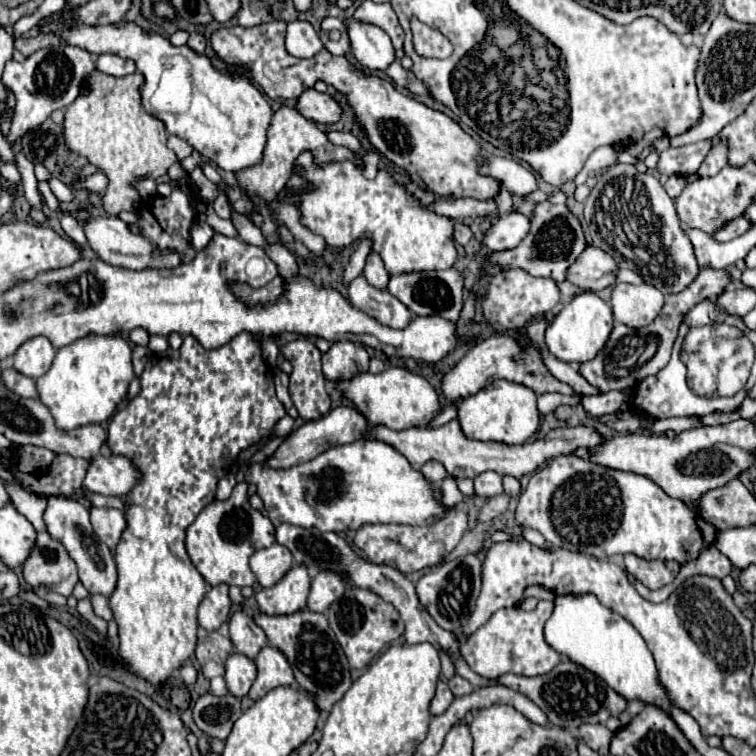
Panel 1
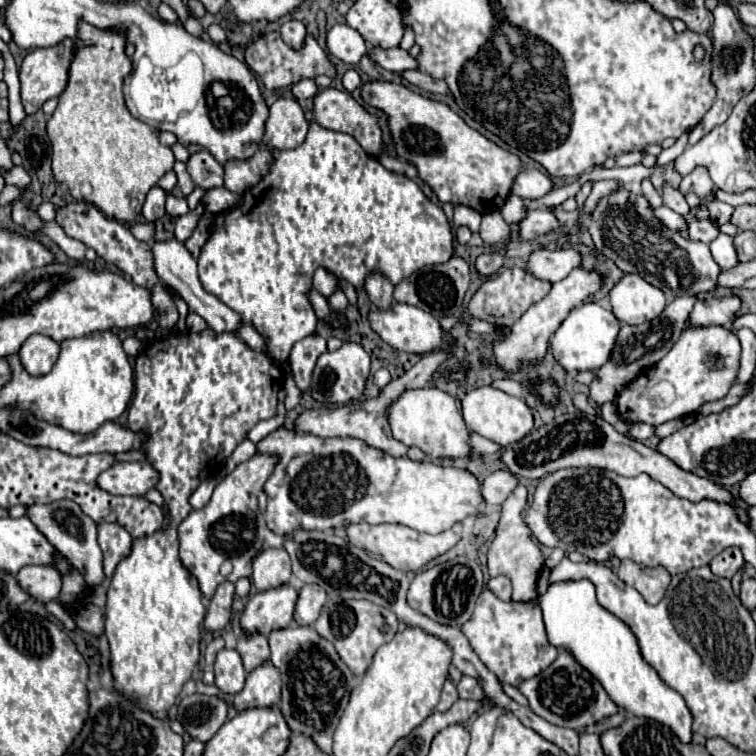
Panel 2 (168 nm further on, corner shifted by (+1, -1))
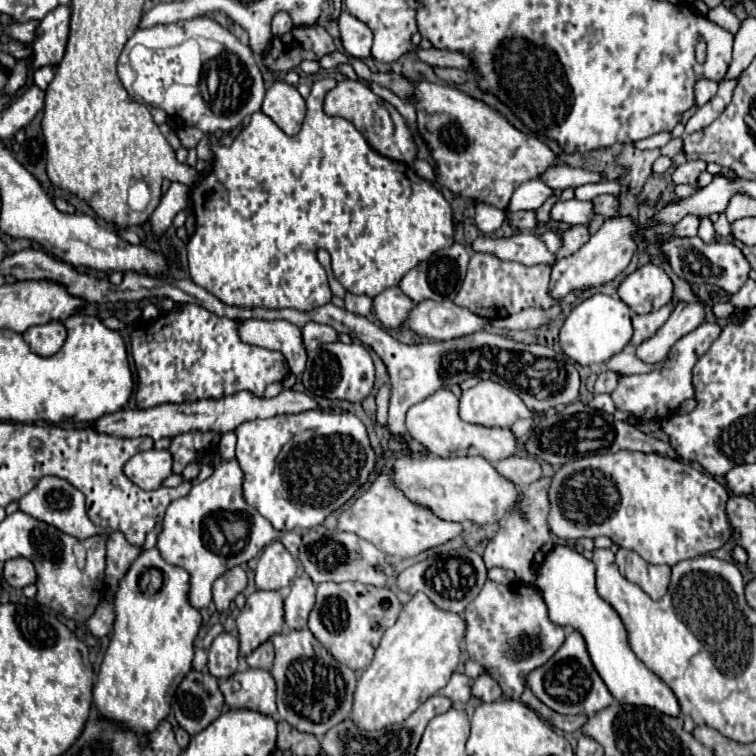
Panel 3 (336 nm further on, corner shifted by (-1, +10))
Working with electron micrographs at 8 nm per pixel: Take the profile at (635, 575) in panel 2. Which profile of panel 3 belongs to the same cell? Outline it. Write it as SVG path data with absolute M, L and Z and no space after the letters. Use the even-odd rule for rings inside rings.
M618 549L616 553L616 563L622 571L622 575L640 585L652 599L660 599L670 581L670 567L668 565L652 565L646 563L638 553L630 549Z

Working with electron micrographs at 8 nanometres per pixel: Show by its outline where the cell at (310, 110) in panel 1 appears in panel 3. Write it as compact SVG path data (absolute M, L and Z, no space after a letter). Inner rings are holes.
M344 79L344 81L336 83L336 87L326 93L324 111L328 115L334 115L334 117L338 115L338 117L354 123L354 127L366 137L366 141L372 145L372 149L376 149L380 155L394 159L394 161L402 161L406 165L410 165L414 161L416 145L412 141L412 135L406 127L404 117L390 103L386 103L382 97L378 97L368 85L364 85L360 81L352 81L352 79Z

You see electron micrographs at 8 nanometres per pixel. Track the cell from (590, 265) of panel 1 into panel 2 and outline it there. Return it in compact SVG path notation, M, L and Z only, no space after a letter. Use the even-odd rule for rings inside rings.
M532 250L526 260L526 272L538 280L558 282L570 274L572 268L582 264L582 258L576 250Z

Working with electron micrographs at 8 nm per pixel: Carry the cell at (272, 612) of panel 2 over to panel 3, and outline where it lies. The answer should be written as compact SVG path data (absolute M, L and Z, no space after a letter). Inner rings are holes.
M254 591L236 617L240 653L248 655L260 643L284 629L284 599L280 591Z

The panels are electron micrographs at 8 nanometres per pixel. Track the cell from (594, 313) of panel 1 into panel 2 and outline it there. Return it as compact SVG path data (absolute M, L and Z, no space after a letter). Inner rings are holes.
M584 302L580 308L574 308L568 314L568 318L560 324L560 328L552 334L550 348L552 348L556 362L566 372L598 370L610 360L618 332L620 332L620 322L610 310L602 308L596 302Z

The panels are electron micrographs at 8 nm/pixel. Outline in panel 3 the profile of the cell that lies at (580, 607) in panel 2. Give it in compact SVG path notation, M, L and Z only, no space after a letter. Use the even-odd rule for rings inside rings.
M556 545L546 555L546 559L538 571L536 587L540 589L540 593L548 605L550 621L560 627L568 625L582 633L588 653L592 657L592 663L596 665L596 671L600 673L602 681L608 685L608 689L616 701L630 703L630 705L646 705L660 713L666 713L670 717L682 715L680 703L676 701L676 695L672 693L672 689L634 655L620 615L614 611L614 607L610 603L606 603L596 593L594 563L590 559L586 559L584 555L576 553L570 547Z

